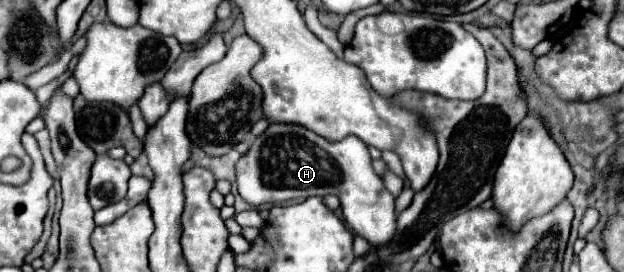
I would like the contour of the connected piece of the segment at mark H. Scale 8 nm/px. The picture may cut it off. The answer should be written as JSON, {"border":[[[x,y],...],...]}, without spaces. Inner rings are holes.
{"border":[[[269,124],[267,130],[255,138],[247,154],[239,158],[235,178],[241,198],[251,206],[335,194],[341,200],[347,226],[373,248],[387,246],[395,234],[395,198],[385,190],[383,180],[375,176],[367,144],[357,136],[327,142],[315,136],[315,132],[295,124]]]}

